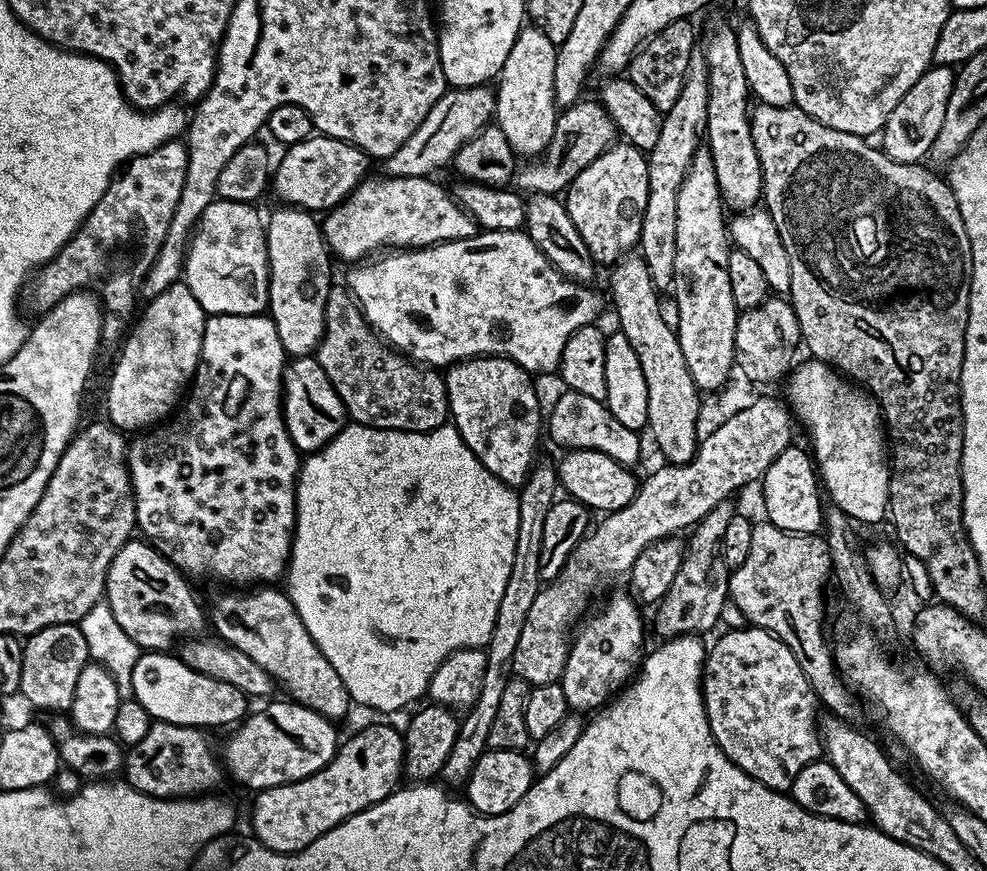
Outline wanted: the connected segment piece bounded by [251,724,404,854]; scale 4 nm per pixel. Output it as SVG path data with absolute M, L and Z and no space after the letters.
M372 724L369 728L364 728L361 732L356 732L348 741L341 743L337 747L334 758L326 765L322 770L318 770L314 774L310 774L310 778L302 778L298 782L290 782L289 784L283 784L282 786L274 786L273 788L267 788L264 792L255 793L254 799L256 801L252 804L252 828L255 839L258 839L264 843L267 848L272 848L276 852L283 852L285 854L290 852L301 852L306 846L310 846L310 842L317 840L322 834L326 834L334 826L338 826L346 818L350 818L354 814L358 814L362 810L366 810L370 806L374 806L378 802L382 802L391 793L395 792L398 785L401 783L404 776L404 737L401 729L398 727L391 728L388 724Z

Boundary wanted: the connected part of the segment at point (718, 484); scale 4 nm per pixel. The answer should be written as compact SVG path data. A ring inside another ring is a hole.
M761 395L752 406L734 414L709 437L701 439L691 462L665 463L664 468L654 469L645 480L643 477L632 501L622 506L622 510L607 513L601 519L604 521L578 542L560 575L541 587L527 611L526 624L512 658L511 671L519 679L529 686L557 683L566 666L570 637L578 621L589 611L592 595L606 587L612 576L628 574L648 544L675 537L683 528L691 529L714 506L735 497L739 488L755 480L757 483L763 477L774 458L793 443L794 416L781 401L780 404Z

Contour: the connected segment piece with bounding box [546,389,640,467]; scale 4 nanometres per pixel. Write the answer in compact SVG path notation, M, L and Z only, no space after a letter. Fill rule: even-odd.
M567 389L561 391L557 398L550 418L546 420L546 430L551 438L563 449L594 449L596 452L606 453L624 467L636 465L640 456L640 436L635 430L625 428L612 418L609 409L603 401L590 398L586 394L578 394L577 391Z

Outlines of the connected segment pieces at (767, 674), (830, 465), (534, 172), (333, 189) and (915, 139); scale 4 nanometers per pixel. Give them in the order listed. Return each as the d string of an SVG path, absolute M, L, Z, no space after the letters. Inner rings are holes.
M745 626L743 628L733 628L724 633L726 633L725 636L722 637L713 648L711 645L704 663L704 679L702 681L704 709L708 715L712 736L716 740L716 745L726 754L726 758L730 758L730 762L734 762L743 772L750 774L750 778L754 778L758 782L770 786L776 792L787 793L789 789L791 789L792 779L799 774L810 761L819 760L822 756L822 736L818 731L818 716L816 720L818 697L816 693L812 691L806 674L802 674L802 666L798 666L798 658L794 658L790 646L783 644L772 632L767 632L764 628Z
M805 359L805 364L797 363L787 377L788 400L786 404L795 419L808 427L812 435L814 463L822 477L822 488L827 499L836 504L853 522L876 524L885 519L888 512L888 474L890 460L886 455L886 432L882 427L882 413L876 397L851 379L845 378L835 368L823 364L821 360Z
M581 98L557 115L554 134L539 156L521 163L516 169L514 184L521 193L556 196L572 185L574 178L611 148L617 139L616 123L606 114L603 104Z
M313 134L307 136L302 142L287 145L285 154L275 165L270 177L271 195L276 195L281 205L293 208L302 208L305 212L324 214L336 207L359 186L361 180L369 175L368 164L370 158L361 148L355 148L353 144L342 142L338 138Z
M951 65L929 67L899 100L880 134L881 147L888 157L903 164L921 163L927 157L930 146L934 144L935 138L938 138L946 120L947 103L950 102L953 82L956 79L954 72L955 69Z

